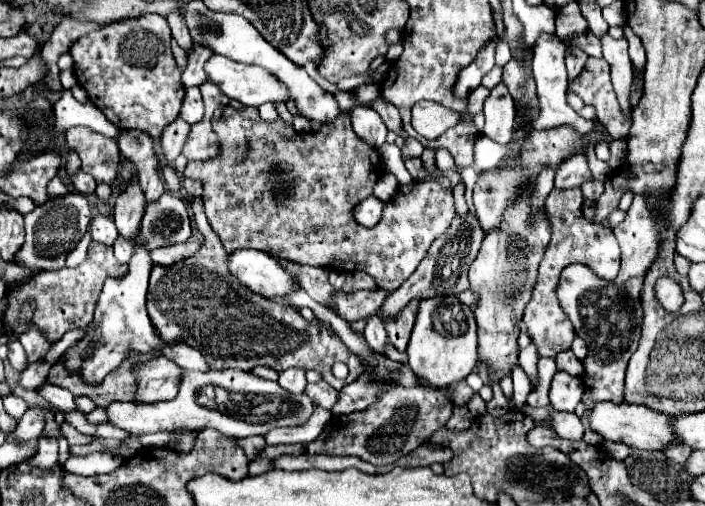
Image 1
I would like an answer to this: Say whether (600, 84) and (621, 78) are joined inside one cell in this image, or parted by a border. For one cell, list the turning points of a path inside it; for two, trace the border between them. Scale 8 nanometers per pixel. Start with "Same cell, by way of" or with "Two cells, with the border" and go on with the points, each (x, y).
Two cells, with the border (603, 58), (603, 60), (606, 60), (608, 62), (608, 65), (610, 66), (611, 82), (619, 106), (621, 106), (621, 112), (628, 116)

